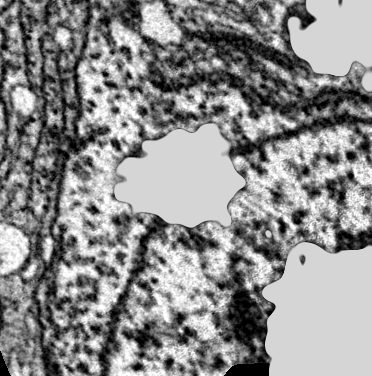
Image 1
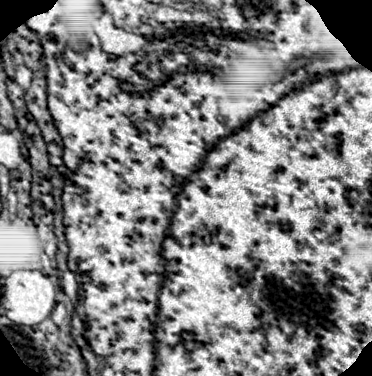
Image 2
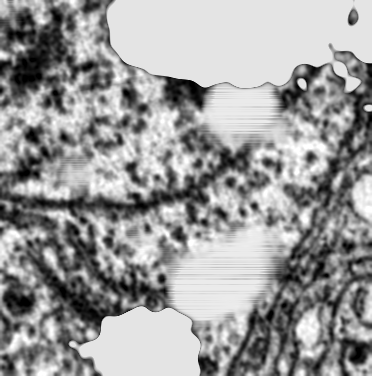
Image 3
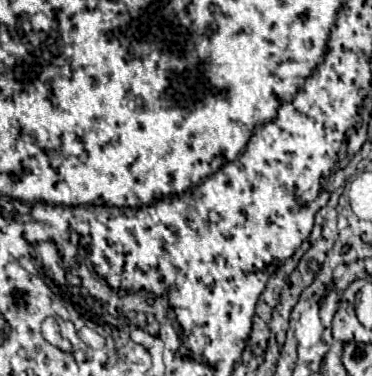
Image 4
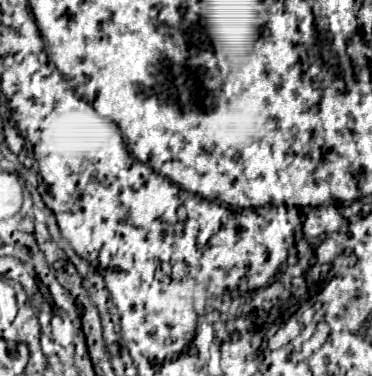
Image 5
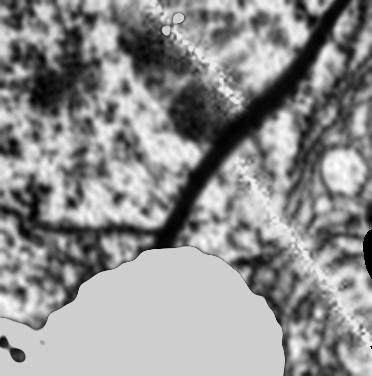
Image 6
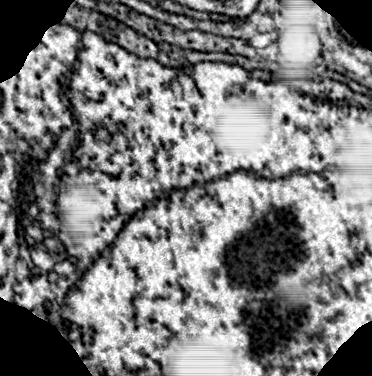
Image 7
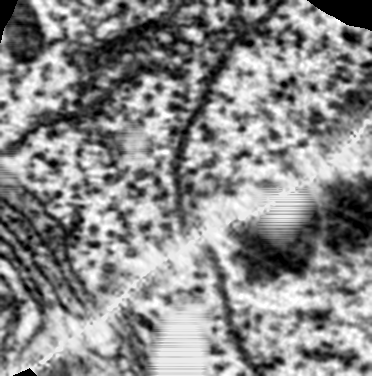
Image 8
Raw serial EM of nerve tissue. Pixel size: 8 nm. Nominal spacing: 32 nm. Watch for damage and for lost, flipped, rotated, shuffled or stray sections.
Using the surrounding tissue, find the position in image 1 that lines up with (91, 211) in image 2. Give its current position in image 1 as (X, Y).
(88, 183)

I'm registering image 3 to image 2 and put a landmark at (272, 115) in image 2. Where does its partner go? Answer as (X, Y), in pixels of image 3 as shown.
(74, 195)

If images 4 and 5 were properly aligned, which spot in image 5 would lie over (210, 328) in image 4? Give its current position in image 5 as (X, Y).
(161, 328)

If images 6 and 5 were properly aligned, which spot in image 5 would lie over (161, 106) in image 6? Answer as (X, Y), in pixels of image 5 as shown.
(231, 86)

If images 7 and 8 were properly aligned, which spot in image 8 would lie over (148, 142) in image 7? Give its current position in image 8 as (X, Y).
(122, 177)

